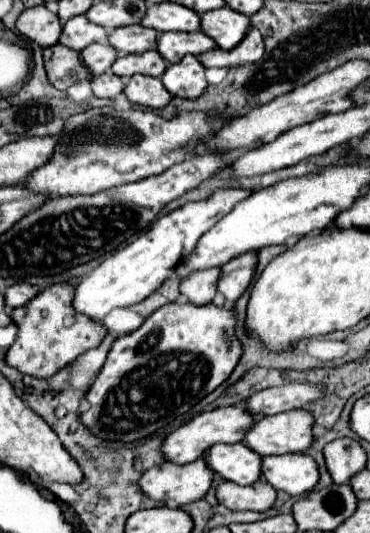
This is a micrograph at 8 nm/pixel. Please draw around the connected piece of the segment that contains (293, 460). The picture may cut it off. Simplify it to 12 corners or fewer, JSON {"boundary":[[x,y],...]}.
{"boundary":[[308,454],[266,456],[262,476],[290,496],[320,480]]}

